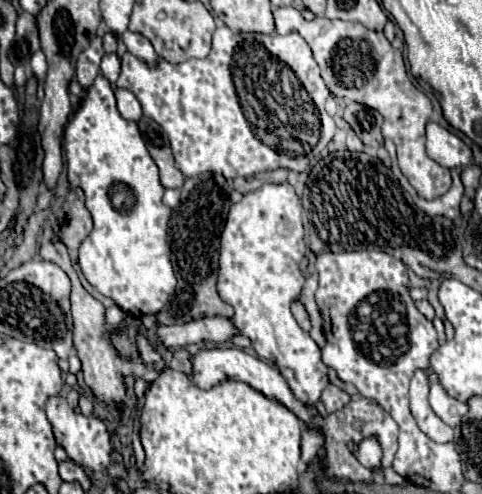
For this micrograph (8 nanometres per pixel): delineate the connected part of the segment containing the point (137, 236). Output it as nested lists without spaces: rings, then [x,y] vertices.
[[[99,74],[91,84],[91,88],[87,90],[81,108],[67,126],[69,134],[65,128],[63,142],[65,142],[65,156],[69,150],[67,160],[69,186],[83,190],[85,206],[93,216],[93,230],[79,246],[81,272],[97,292],[111,298],[125,314],[133,318],[141,318],[145,314],[157,314],[177,286],[177,278],[171,263],[171,242],[167,234],[171,210],[161,200],[165,188],[159,182],[159,170],[145,148],[137,124],[121,118],[111,84],[103,74]]]

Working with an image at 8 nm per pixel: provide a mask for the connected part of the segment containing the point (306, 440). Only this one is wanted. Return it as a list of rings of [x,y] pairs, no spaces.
[[[305,426],[305,430],[301,432],[301,458],[309,464],[315,456],[317,450],[323,446],[323,434],[321,430],[313,428],[313,426]]]

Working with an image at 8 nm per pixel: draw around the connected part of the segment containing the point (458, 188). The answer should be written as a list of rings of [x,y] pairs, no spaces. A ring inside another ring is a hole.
[[[385,140],[385,148],[387,148],[387,152],[389,152],[391,160],[393,160],[391,170],[393,170],[394,176],[397,176],[403,191],[411,196],[412,203],[417,206],[418,210],[429,214],[429,216],[445,216],[449,220],[459,216],[459,202],[461,202],[461,196],[463,196],[463,184],[461,184],[461,178],[459,178],[461,168],[453,168],[451,170],[453,186],[449,188],[449,192],[439,196],[439,198],[435,198],[435,200],[431,200],[431,202],[427,202],[427,200],[417,196],[417,192],[399,169],[395,144],[391,140]]]

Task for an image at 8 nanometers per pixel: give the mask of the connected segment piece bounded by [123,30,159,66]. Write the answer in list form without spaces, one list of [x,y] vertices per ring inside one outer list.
[[[127,30],[127,32],[123,34],[123,42],[125,42],[125,46],[127,46],[127,52],[131,52],[131,54],[137,56],[137,58],[141,58],[141,60],[143,60],[145,64],[149,64],[149,66],[157,66],[159,56],[157,56],[157,52],[153,50],[151,42],[149,42],[145,36]]]

